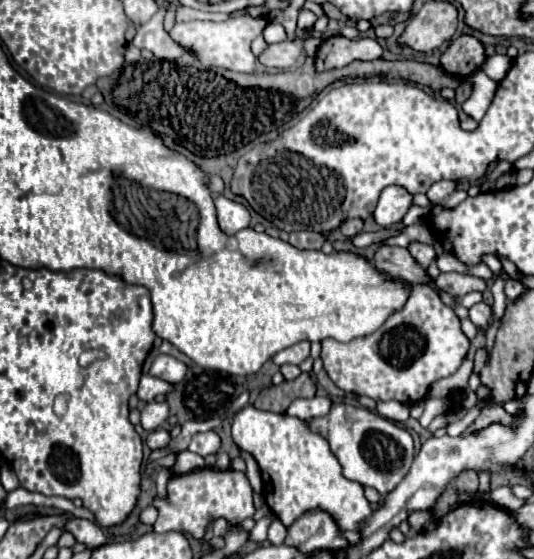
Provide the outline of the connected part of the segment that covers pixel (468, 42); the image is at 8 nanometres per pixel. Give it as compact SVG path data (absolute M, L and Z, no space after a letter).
M461 36L457 42L451 42L451 46L441 56L441 66L449 74L455 74L459 78L467 78L473 70L477 70L485 60L485 52L479 40L473 36Z

